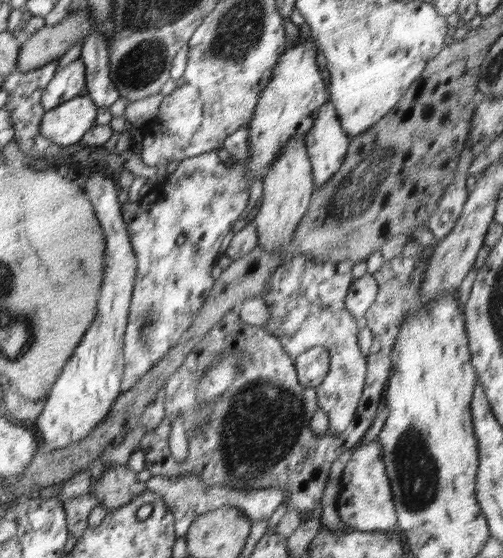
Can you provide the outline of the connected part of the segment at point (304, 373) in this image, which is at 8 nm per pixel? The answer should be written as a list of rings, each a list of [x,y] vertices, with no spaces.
[[[327,347],[307,348],[305,352],[294,357],[294,365],[299,383],[305,387],[318,387],[329,372],[330,356]]]

